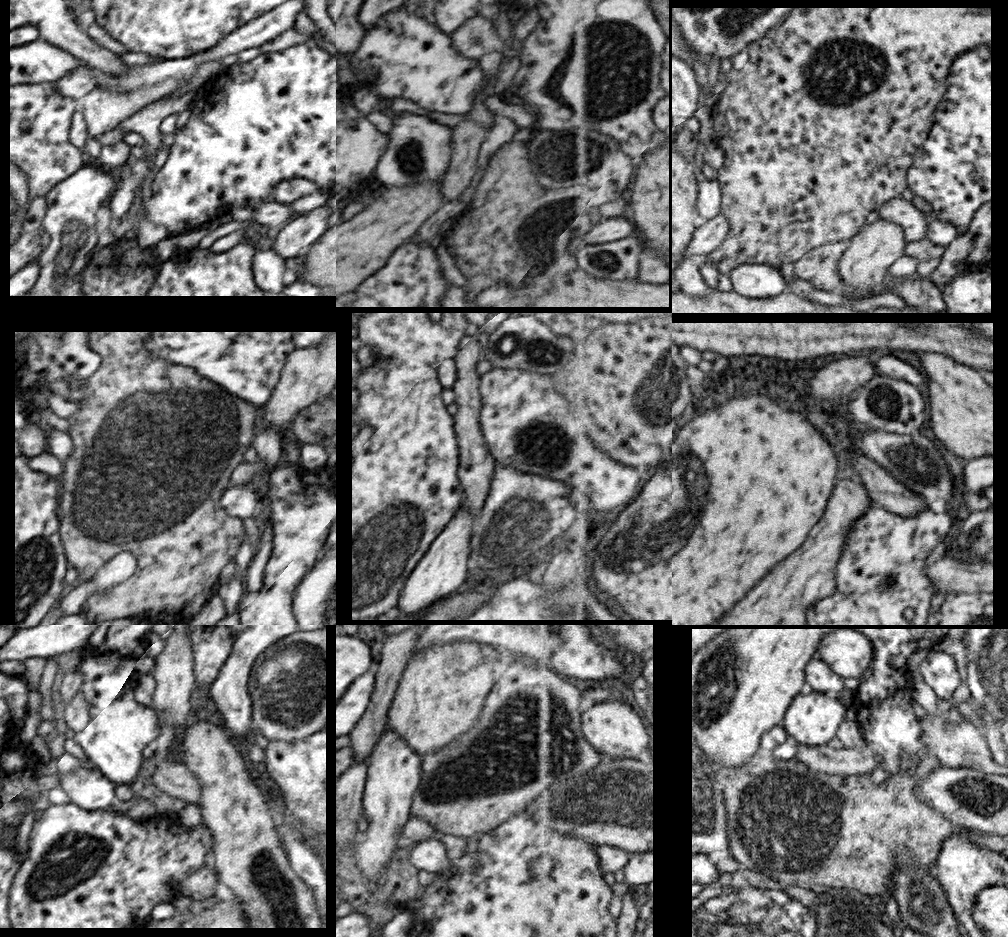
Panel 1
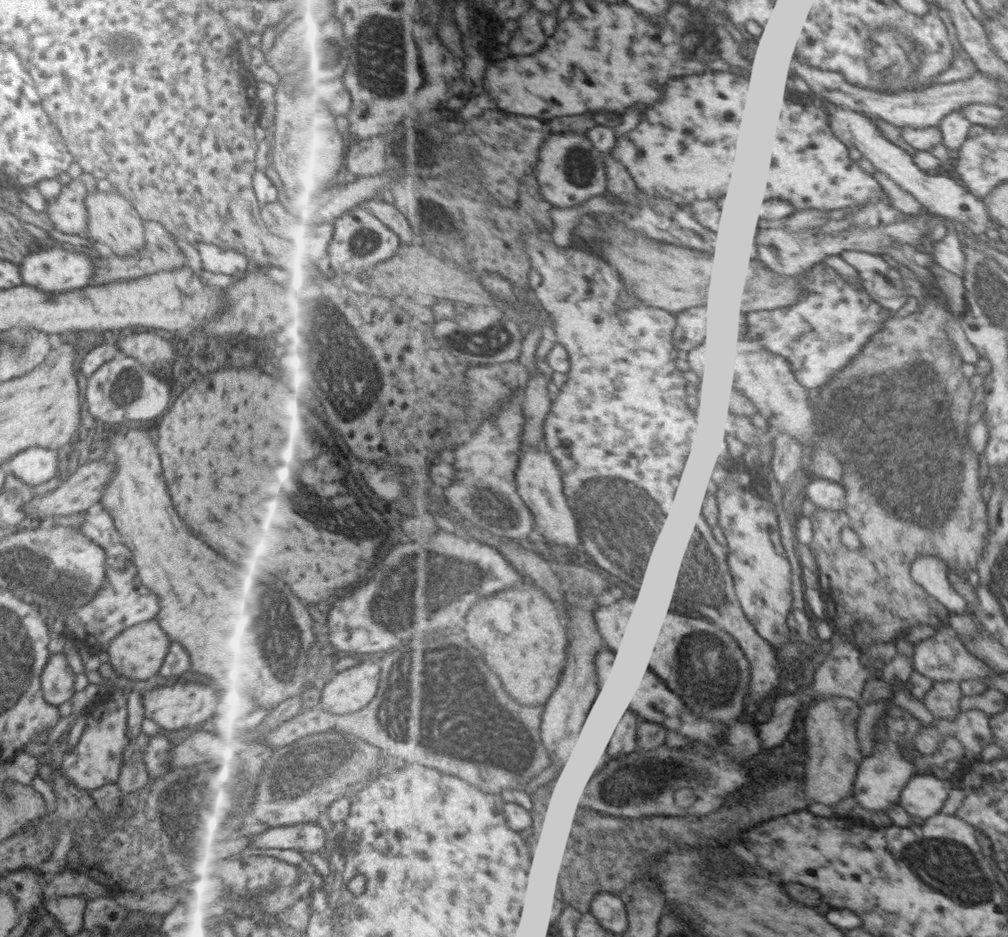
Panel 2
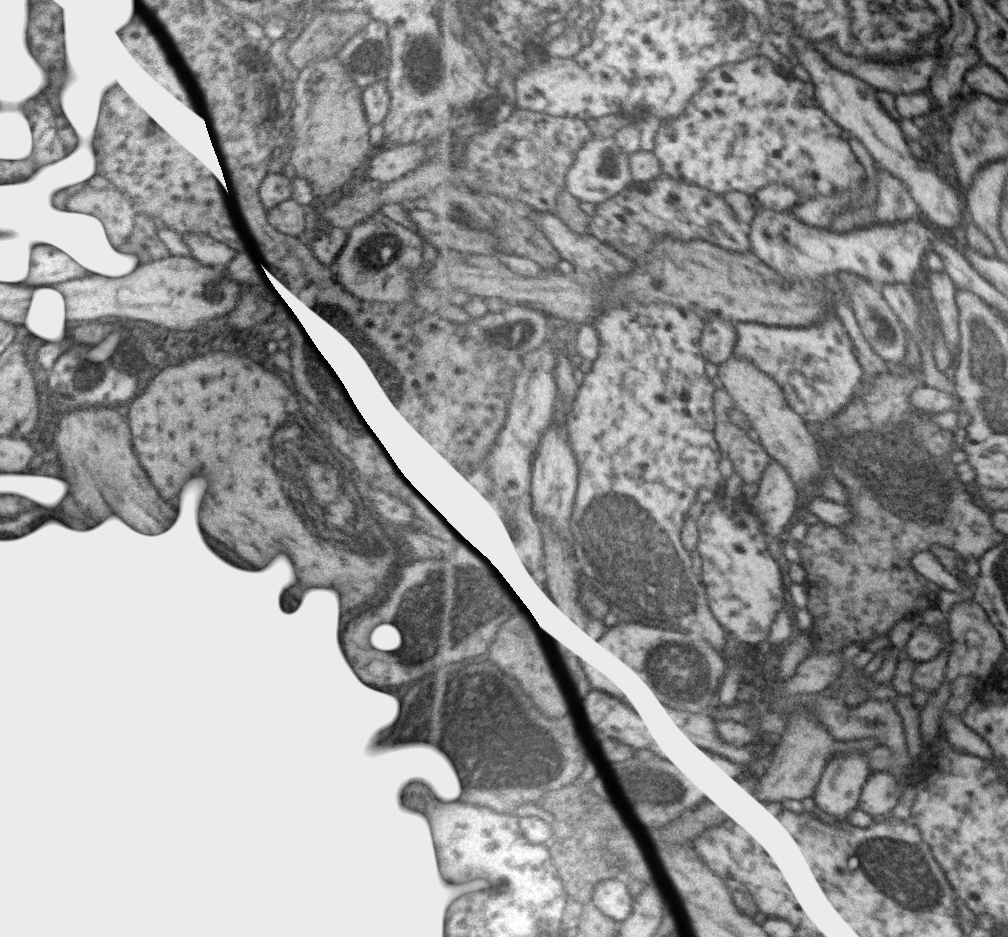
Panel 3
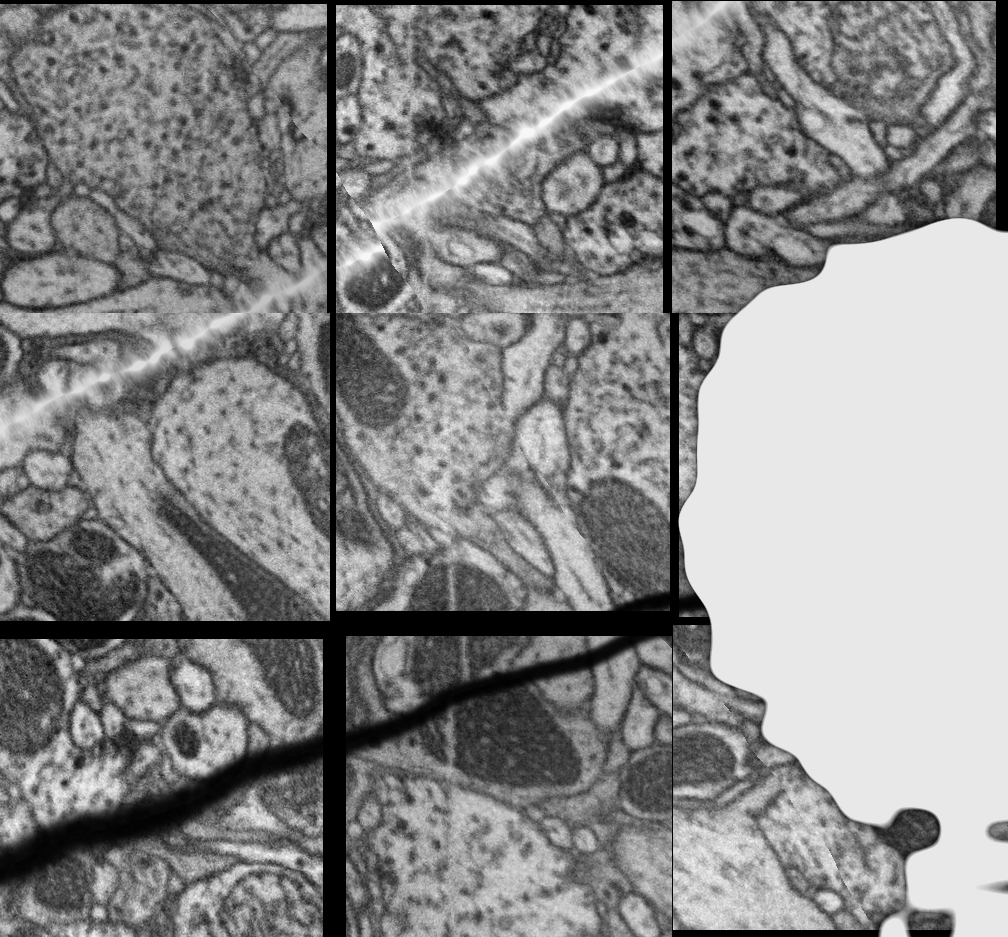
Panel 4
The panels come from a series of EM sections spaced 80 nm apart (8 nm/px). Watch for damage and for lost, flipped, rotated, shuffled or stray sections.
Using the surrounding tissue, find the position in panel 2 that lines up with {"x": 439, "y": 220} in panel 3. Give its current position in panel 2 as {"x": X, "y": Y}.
{"x": 409, "y": 218}

